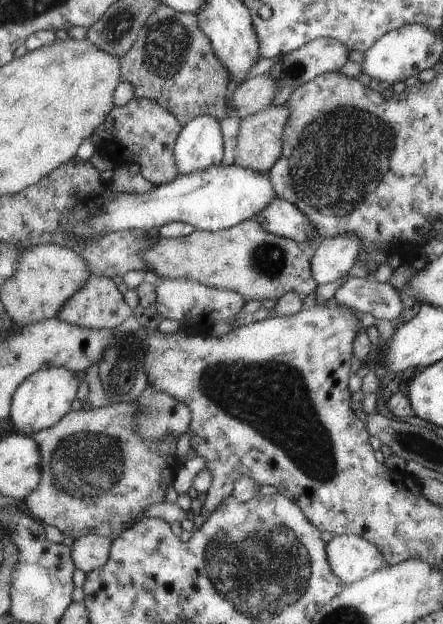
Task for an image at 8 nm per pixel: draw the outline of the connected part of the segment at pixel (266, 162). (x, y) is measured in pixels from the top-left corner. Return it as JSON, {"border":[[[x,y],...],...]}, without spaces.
{"border":[[[284,105],[268,106],[265,110],[242,118],[239,121],[233,164],[257,172],[269,172],[277,159],[281,157],[283,129],[287,119],[289,119],[289,109],[285,108]]]}

